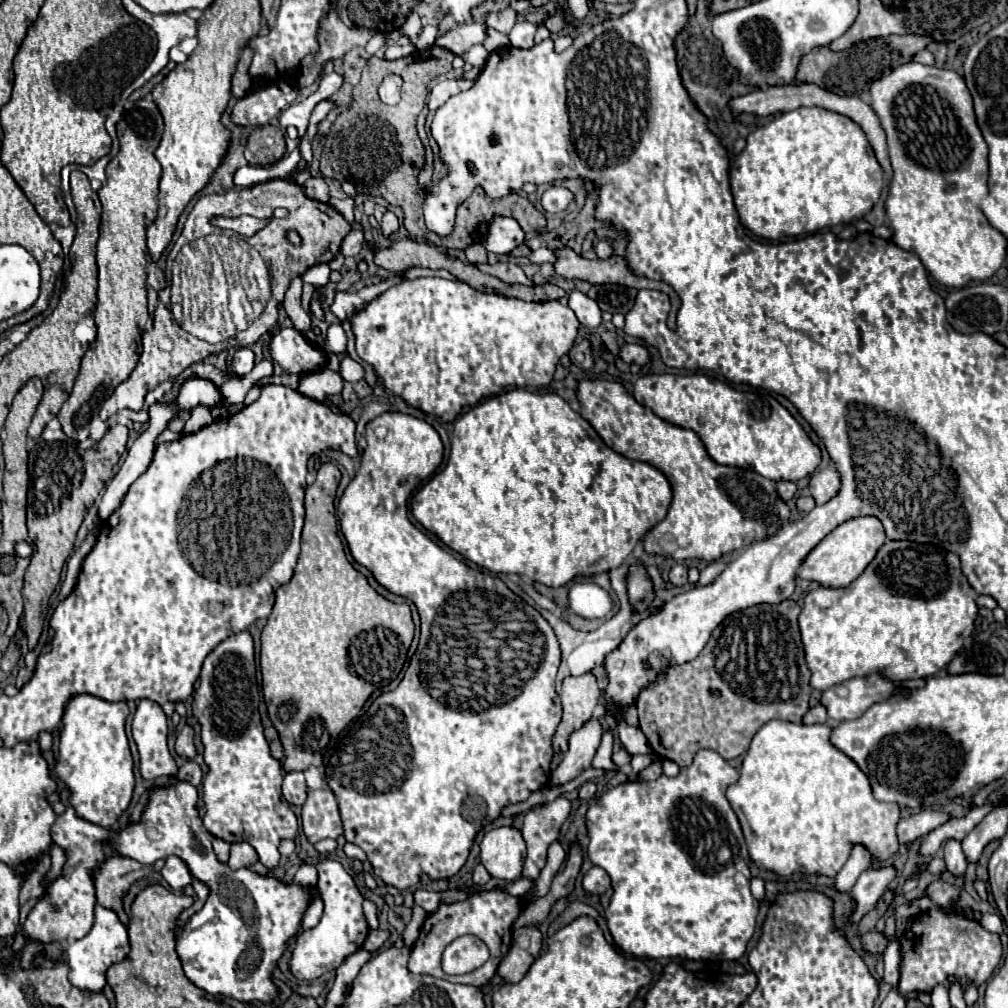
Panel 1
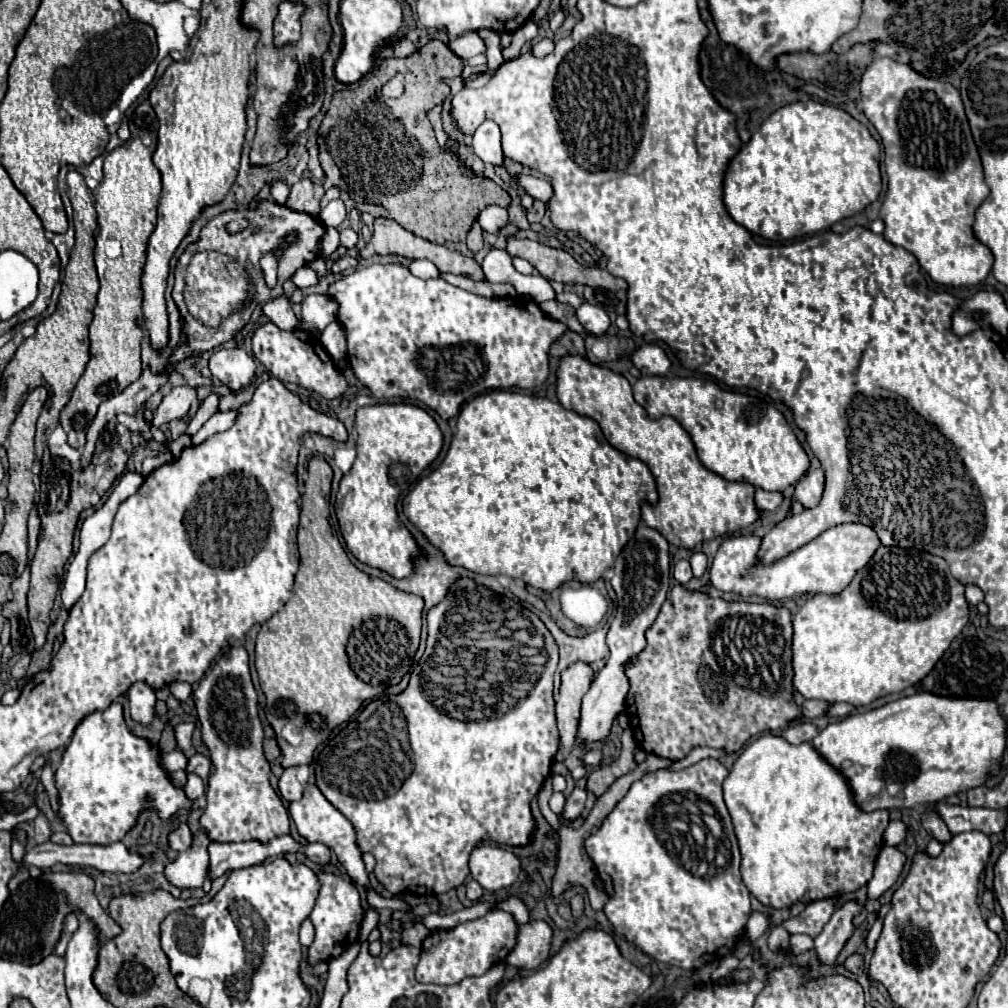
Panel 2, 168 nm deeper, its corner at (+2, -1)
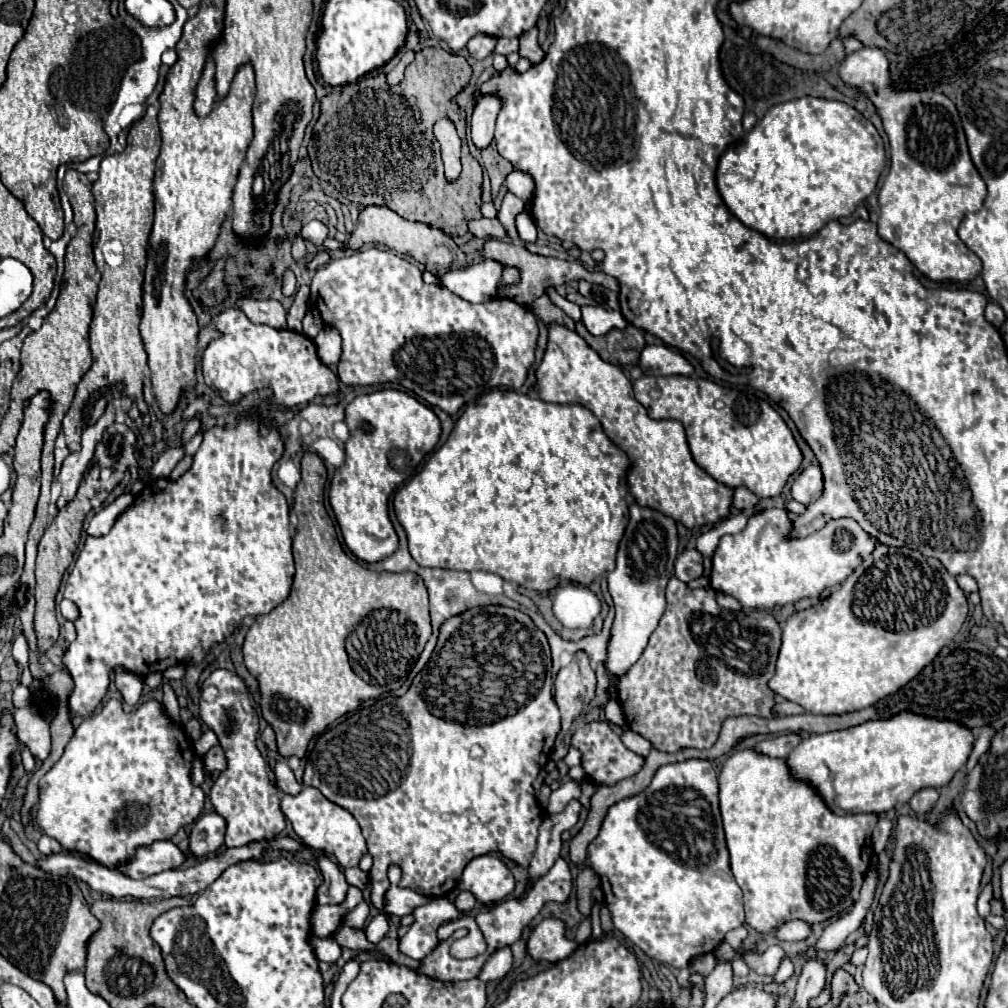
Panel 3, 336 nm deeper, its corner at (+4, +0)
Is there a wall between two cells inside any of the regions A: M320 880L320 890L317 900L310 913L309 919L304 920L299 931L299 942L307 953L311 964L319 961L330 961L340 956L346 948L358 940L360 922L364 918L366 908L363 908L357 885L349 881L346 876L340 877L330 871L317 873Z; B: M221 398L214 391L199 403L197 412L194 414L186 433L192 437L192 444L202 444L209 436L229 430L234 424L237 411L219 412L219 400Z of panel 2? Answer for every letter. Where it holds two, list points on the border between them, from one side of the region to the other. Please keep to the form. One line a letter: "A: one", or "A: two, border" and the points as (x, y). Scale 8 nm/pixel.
A: two, border (309, 918), (313, 926), (314, 936), (308, 948)
B: two, border (218, 412), (216, 411), (191, 436)

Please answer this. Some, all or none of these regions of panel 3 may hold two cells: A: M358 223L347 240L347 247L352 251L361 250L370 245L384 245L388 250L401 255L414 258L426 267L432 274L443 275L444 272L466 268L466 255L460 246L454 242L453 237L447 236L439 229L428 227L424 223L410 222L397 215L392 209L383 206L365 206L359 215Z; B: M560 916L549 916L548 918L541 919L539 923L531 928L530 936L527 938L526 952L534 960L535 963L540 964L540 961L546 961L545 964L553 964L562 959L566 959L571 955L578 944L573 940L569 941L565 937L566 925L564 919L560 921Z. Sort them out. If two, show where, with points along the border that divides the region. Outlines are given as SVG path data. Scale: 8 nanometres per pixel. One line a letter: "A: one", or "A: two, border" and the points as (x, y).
A: one
B: one

